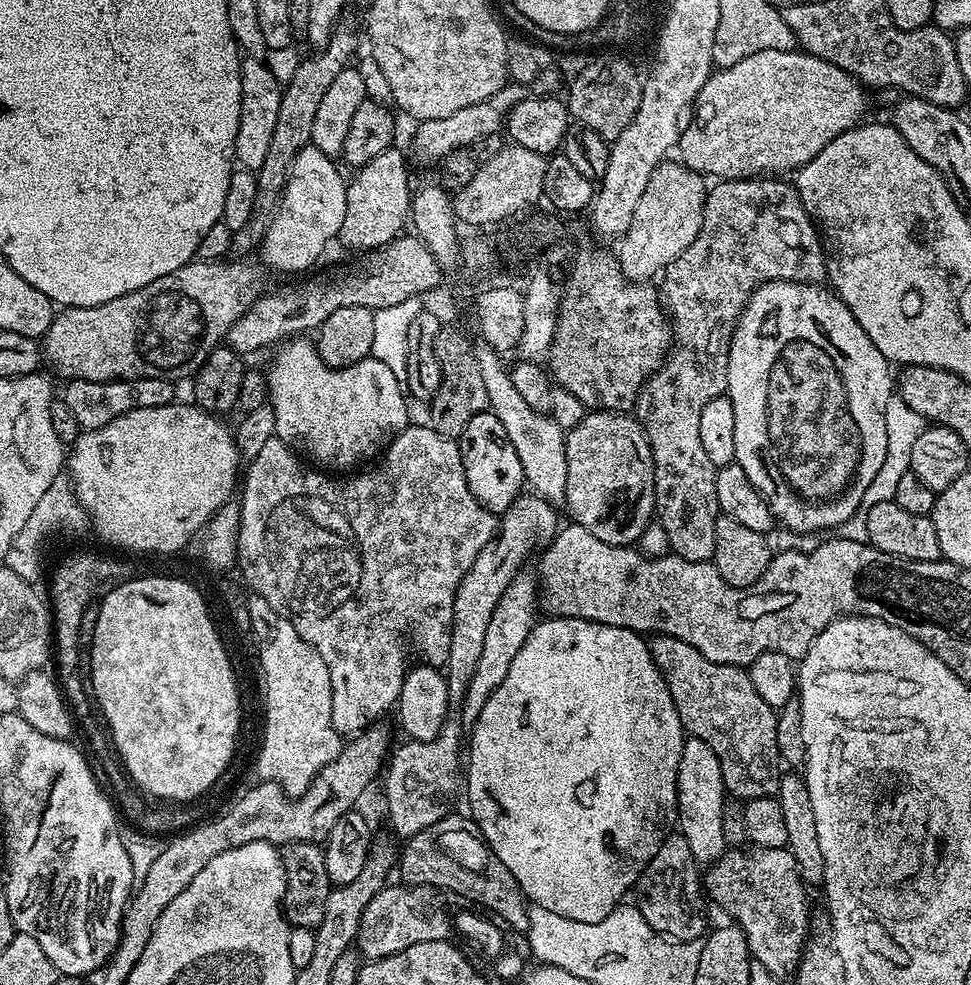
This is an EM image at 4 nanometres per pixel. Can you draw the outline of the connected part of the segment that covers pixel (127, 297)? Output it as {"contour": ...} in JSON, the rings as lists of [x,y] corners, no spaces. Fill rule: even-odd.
{"contour":[[[199,258],[192,263],[174,270],[174,274],[165,274],[162,278],[154,278],[146,286],[134,290],[130,294],[122,294],[122,298],[110,298],[110,302],[102,302],[98,306],[86,306],[85,308],[64,308],[60,313],[53,315],[52,325],[42,337],[42,356],[58,375],[64,376],[68,380],[137,380],[138,378],[162,378],[179,382],[183,376],[187,378],[195,377],[198,369],[206,362],[208,355],[218,347],[227,337],[230,326],[242,318],[242,314],[257,300],[265,291],[264,273],[265,269],[259,263],[247,264],[249,261],[244,258],[232,258],[227,262],[217,262],[214,260],[201,260]]]}

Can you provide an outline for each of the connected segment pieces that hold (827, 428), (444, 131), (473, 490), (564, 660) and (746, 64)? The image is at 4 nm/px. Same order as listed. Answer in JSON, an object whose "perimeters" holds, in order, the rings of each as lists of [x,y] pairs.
{"perimeters":[[[[768,280],[764,284],[759,284],[752,292],[751,298],[746,302],[746,306],[736,323],[734,334],[730,338],[728,390],[726,394],[734,406],[734,454],[736,455],[734,462],[738,466],[742,466],[748,481],[756,487],[760,497],[768,503],[768,508],[773,517],[779,523],[781,520],[792,532],[820,532],[823,528],[839,529],[842,522],[846,522],[851,516],[857,515],[861,511],[862,494],[866,494],[870,482],[874,482],[874,474],[878,474],[878,470],[882,470],[882,462],[886,462],[886,442],[888,439],[886,438],[886,418],[884,415],[886,414],[886,402],[894,395],[894,372],[893,376],[891,372],[893,369],[890,367],[890,361],[878,350],[878,346],[874,346],[874,342],[870,342],[870,334],[866,334],[866,330],[862,330],[862,326],[858,326],[858,318],[854,318],[854,314],[850,314],[850,310],[840,301],[840,297],[836,295],[835,291],[825,288],[820,284],[803,284],[802,282],[786,282],[785,280]]],[[[509,82],[504,85],[502,90],[498,90],[498,94],[494,94],[474,106],[465,106],[462,110],[458,110],[446,118],[430,118],[419,121],[415,125],[416,133],[412,136],[412,148],[416,151],[417,158],[436,162],[446,154],[450,154],[450,150],[471,148],[474,142],[478,142],[478,138],[500,132],[505,127],[508,111],[514,106],[518,106],[518,102],[522,102],[525,95],[525,85]]],[[[490,410],[474,414],[466,430],[462,430],[458,443],[462,454],[462,470],[466,470],[466,486],[470,486],[470,494],[474,494],[474,498],[478,498],[486,510],[502,514],[522,494],[526,484],[522,462],[518,462],[514,442],[510,442],[510,434],[506,434],[506,426],[502,426],[502,422],[498,422]]],[[[554,616],[541,619],[530,630],[526,642],[522,642],[518,654],[514,654],[514,662],[510,662],[510,670],[506,670],[502,686],[490,694],[486,706],[482,706],[482,714],[478,714],[476,723],[471,725],[470,732],[472,741],[466,744],[467,811],[498,862],[502,862],[510,874],[514,874],[518,886],[532,904],[554,910],[554,914],[562,914],[562,918],[570,918],[574,922],[598,922],[606,918],[606,914],[615,910],[627,897],[624,895],[633,891],[642,870],[646,870],[650,858],[654,858],[656,848],[662,846],[664,837],[669,835],[670,829],[677,823],[678,758],[682,758],[686,733],[678,718],[674,698],[670,698],[670,690],[652,660],[652,652],[645,637],[628,628],[606,626],[582,618]]],[[[758,50],[734,66],[713,71],[696,95],[692,120],[680,135],[679,163],[705,178],[750,180],[765,174],[788,174],[810,162],[838,134],[865,119],[865,85],[846,70],[803,50]]]]}

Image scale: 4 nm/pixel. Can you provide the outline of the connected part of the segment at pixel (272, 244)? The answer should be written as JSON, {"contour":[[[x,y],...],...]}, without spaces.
{"contour":[[[311,143],[303,147],[295,155],[288,171],[287,184],[283,190],[283,202],[274,221],[270,224],[269,230],[263,236],[260,247],[261,263],[278,272],[302,272],[308,269],[320,255],[328,248],[331,240],[335,241],[342,230],[342,218],[346,218],[346,176],[336,169],[337,161],[333,157],[322,154]]]}

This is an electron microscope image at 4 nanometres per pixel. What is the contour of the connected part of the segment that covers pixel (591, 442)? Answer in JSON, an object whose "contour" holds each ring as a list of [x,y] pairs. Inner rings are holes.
{"contour":[[[592,410],[578,422],[578,426],[567,429],[564,445],[566,446],[566,486],[564,487],[563,507],[568,508],[571,523],[582,526],[602,538],[607,544],[632,546],[649,526],[656,507],[654,490],[654,466],[650,454],[650,442],[644,428],[635,415],[607,410]]]}

